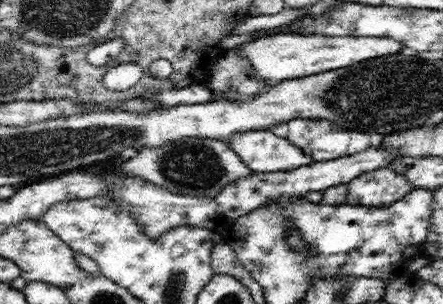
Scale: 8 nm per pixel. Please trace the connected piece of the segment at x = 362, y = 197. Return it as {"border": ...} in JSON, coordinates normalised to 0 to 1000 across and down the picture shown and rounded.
{"border":[[[867,556],[817,569],[788,602],[781,668],[801,681],[880,684],[930,632],[910,579]]]}

